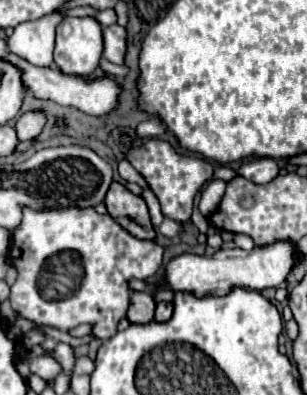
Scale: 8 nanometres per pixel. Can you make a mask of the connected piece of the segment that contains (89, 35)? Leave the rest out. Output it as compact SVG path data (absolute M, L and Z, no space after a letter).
M64 17L56 29L54 61L68 75L92 75L102 49L102 25L94 17Z

